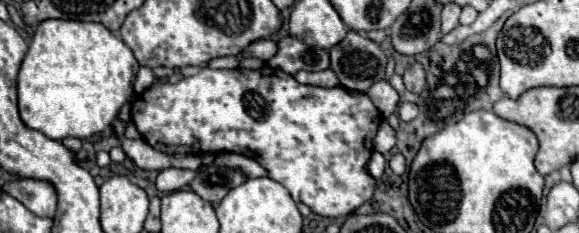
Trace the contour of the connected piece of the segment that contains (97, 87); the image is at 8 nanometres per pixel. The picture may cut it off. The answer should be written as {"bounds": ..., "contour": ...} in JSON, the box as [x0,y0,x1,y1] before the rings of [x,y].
{"bounds":[18,19,138,139],"contour":[[[46,19],[42,21],[30,41],[30,49],[18,73],[18,109],[22,121],[30,129],[42,131],[50,139],[78,137],[86,139],[102,133],[116,119],[120,107],[128,101],[138,73],[138,61],[128,45],[102,23],[72,21],[72,19]]]}

